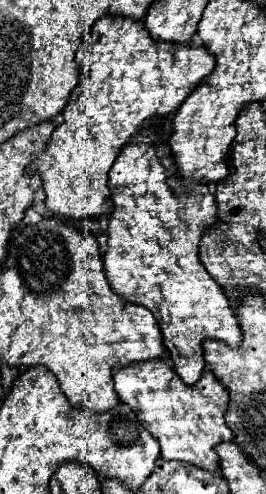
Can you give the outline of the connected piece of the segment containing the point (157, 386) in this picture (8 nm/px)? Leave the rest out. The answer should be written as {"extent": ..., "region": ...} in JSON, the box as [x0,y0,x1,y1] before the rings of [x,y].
{"extent":[113,359,235,473],"region":[[[159,359],[159,361],[145,361],[141,365],[133,365],[133,367],[125,367],[125,369],[115,369],[113,381],[115,381],[115,391],[121,399],[121,403],[129,405],[137,413],[139,423],[159,441],[161,457],[165,461],[183,461],[183,463],[197,465],[205,471],[219,473],[219,455],[217,455],[215,447],[219,443],[233,441],[235,435],[225,423],[229,395],[213,373],[205,370],[195,387],[189,387],[179,379],[179,375],[173,371],[173,367],[167,361]]]}

